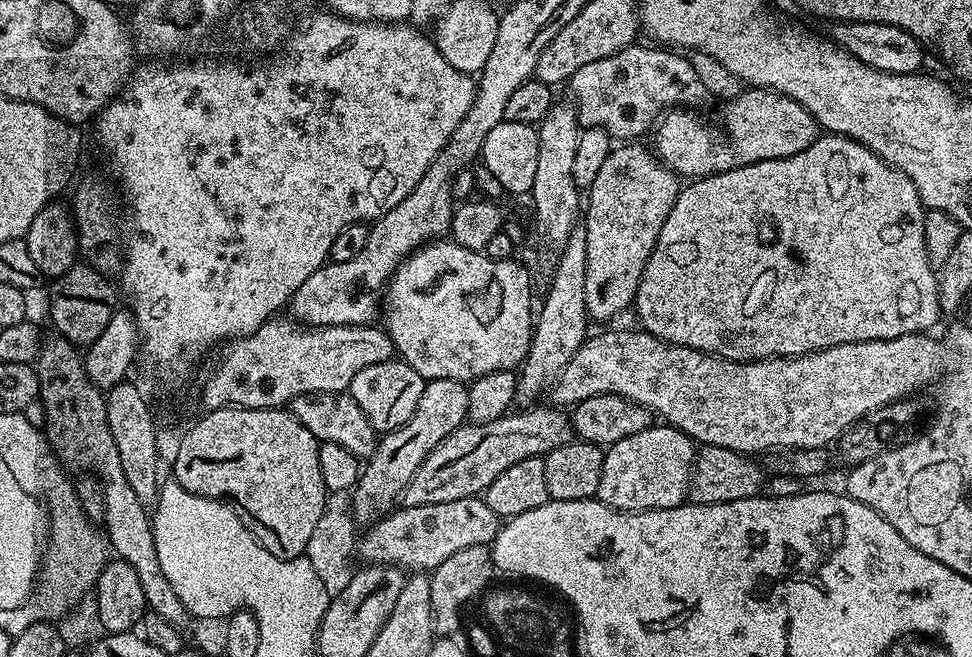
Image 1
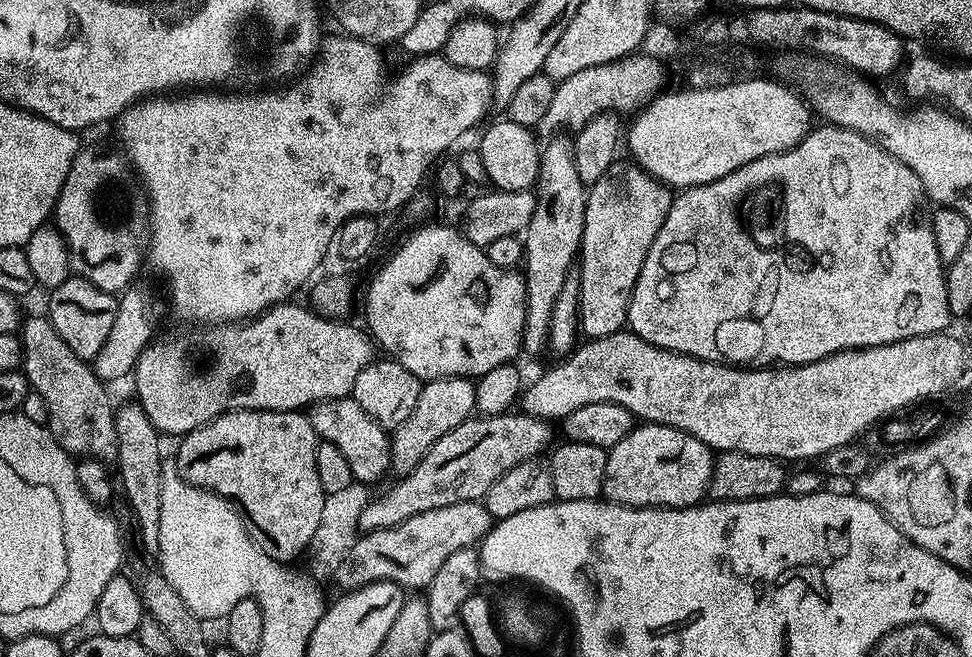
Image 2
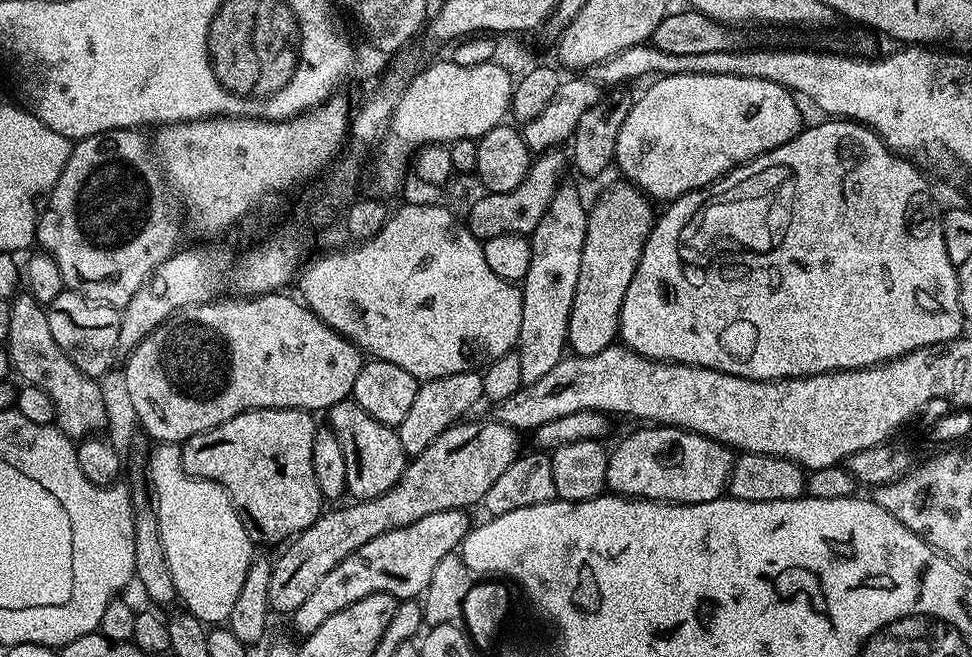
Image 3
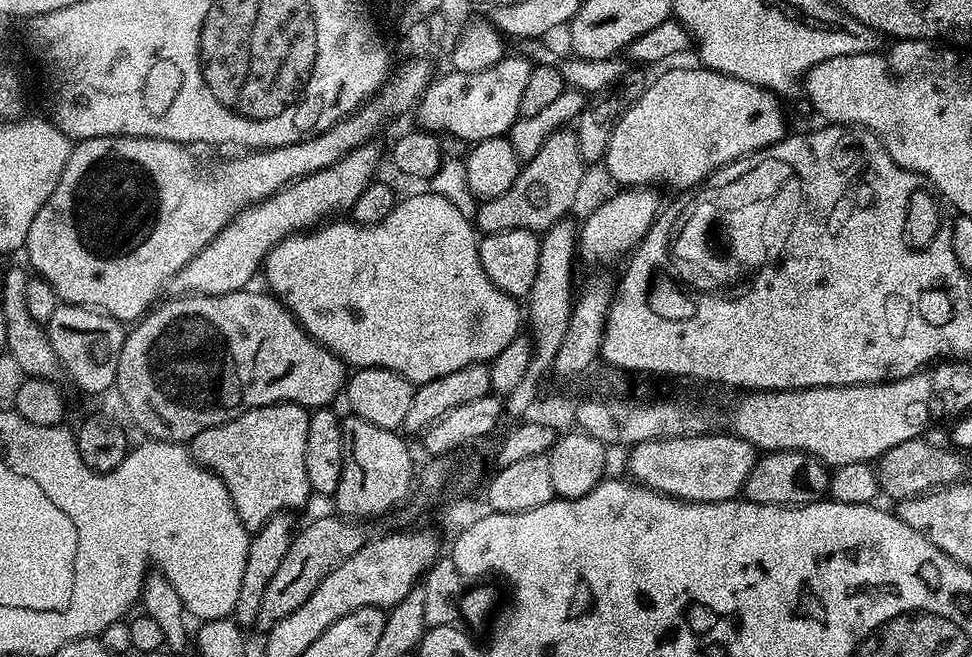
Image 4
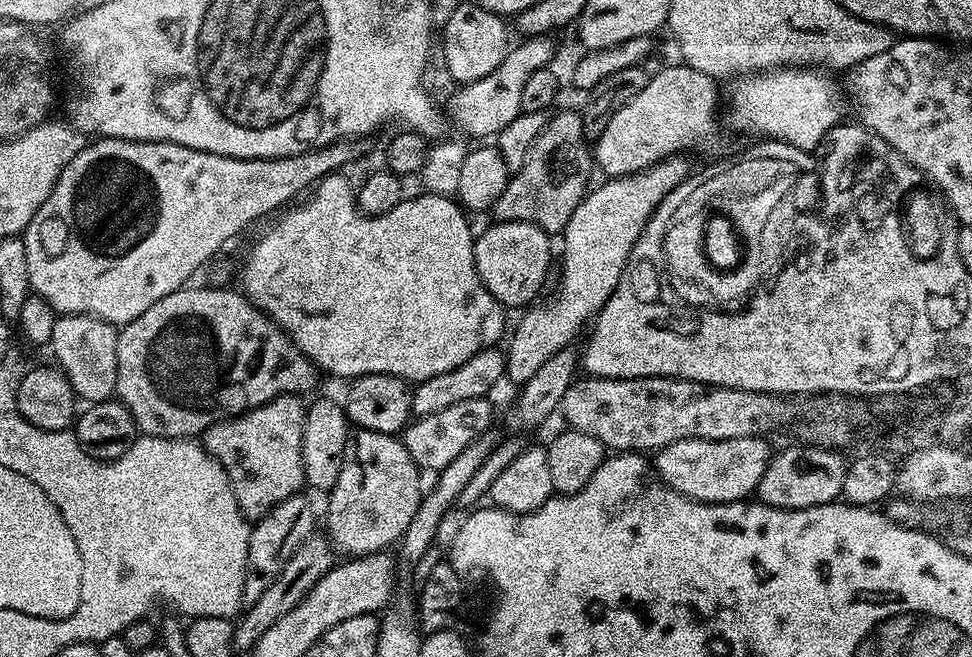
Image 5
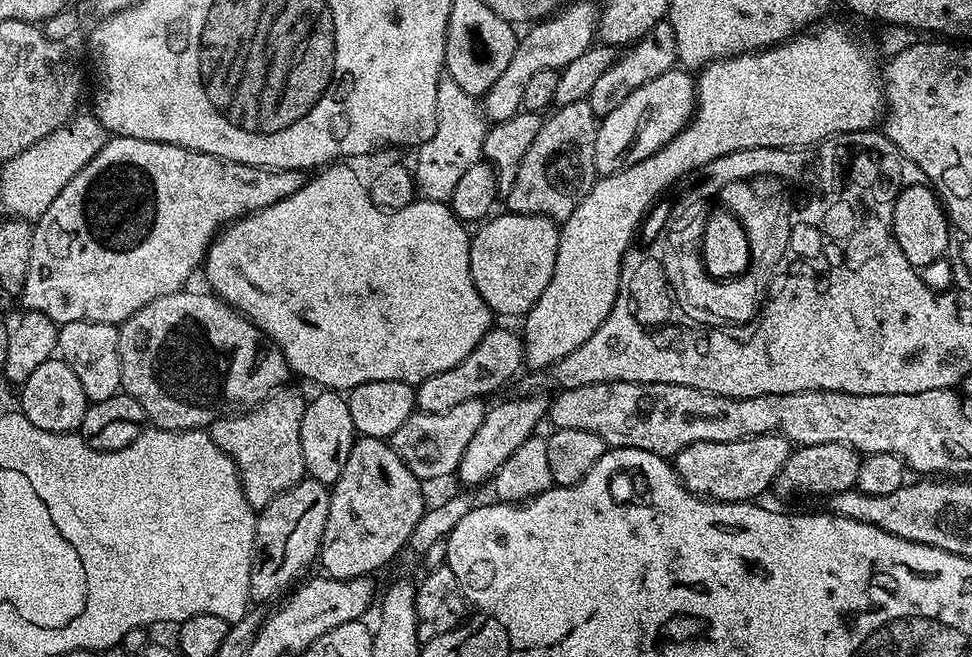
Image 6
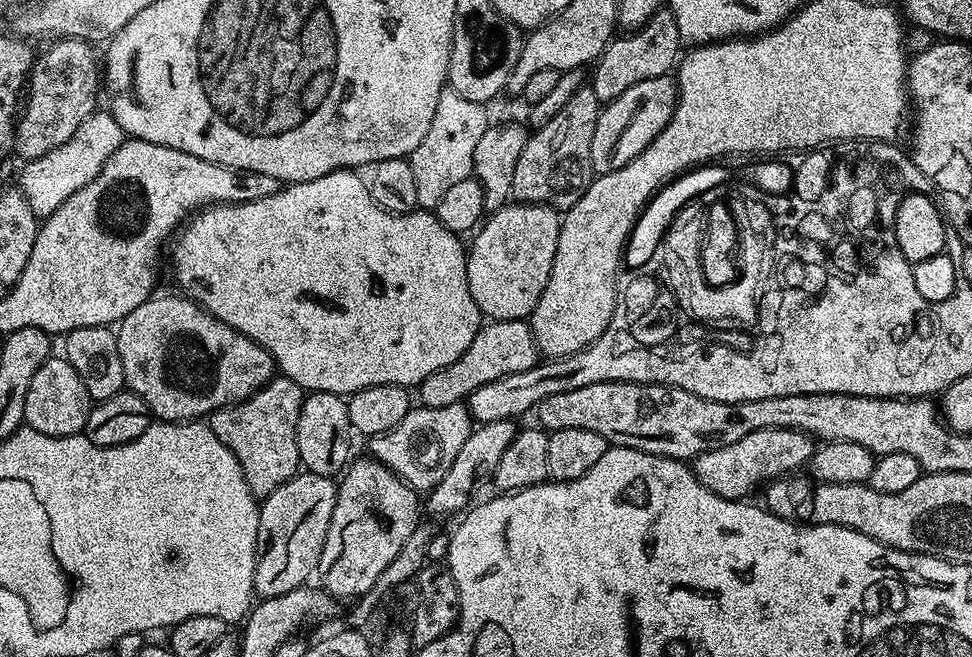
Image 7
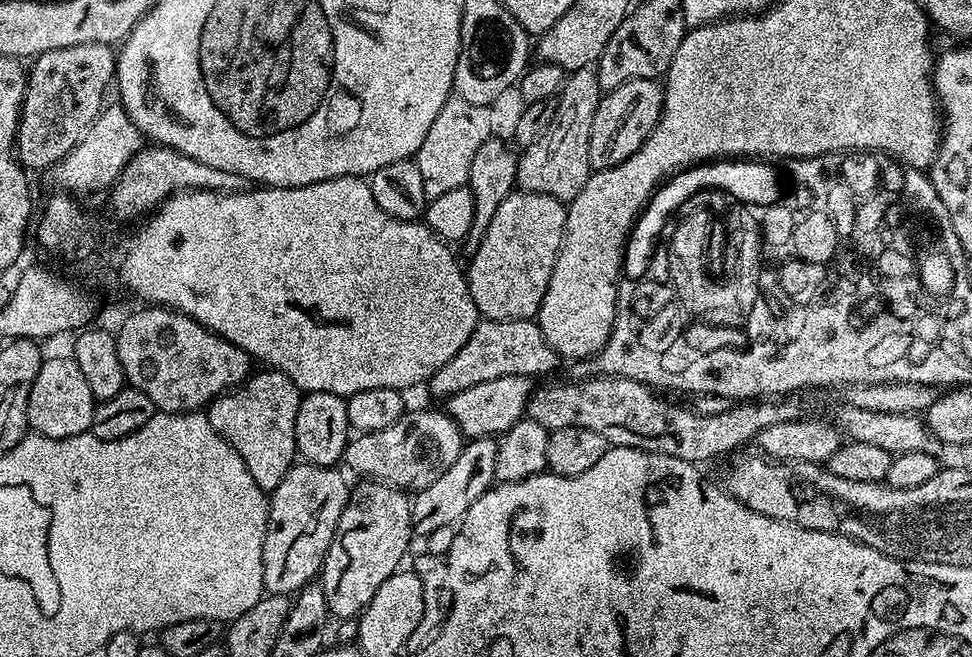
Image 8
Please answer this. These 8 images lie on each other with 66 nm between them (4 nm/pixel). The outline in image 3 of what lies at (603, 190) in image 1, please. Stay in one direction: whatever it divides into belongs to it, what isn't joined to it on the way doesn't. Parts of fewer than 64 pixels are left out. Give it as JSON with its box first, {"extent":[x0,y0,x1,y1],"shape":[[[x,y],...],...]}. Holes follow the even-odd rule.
{"extent":[568,182,654,356],"shape":[[[619,182],[620,184],[612,184],[600,197],[596,200],[596,205],[591,205],[588,213],[588,229],[586,230],[586,242],[582,250],[582,270],[578,270],[578,286],[574,290],[574,306],[570,310],[570,322],[568,323],[568,348],[575,355],[589,356],[590,354],[599,354],[600,351],[606,350],[611,344],[617,343],[620,334],[620,311],[622,310],[622,298],[626,298],[626,290],[630,286],[630,278],[634,278],[634,270],[638,270],[638,262],[642,258],[642,254],[649,247],[648,235],[654,230],[654,212],[652,216],[653,201],[645,196],[643,192],[634,184],[627,182]]]}

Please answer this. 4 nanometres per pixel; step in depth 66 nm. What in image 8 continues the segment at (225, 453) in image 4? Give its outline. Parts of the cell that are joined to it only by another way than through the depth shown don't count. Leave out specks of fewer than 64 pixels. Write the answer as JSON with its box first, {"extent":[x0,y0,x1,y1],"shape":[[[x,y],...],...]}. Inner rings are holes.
{"extent":[207,370,302,494],"shape":[[[275,370],[253,371],[243,384],[217,396],[207,405],[210,426],[234,449],[238,458],[246,462],[250,478],[258,482],[265,494],[271,494],[282,478],[297,463],[294,422],[298,422],[298,406],[302,395],[300,387],[286,374]]]}

